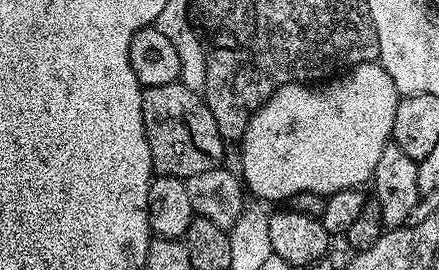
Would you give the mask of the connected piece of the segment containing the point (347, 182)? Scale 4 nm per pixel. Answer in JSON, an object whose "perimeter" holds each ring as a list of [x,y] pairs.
{"perimeter":[[[378,61],[362,63],[346,73],[320,82],[318,85],[290,83],[278,87],[256,109],[249,125],[243,130],[243,171],[246,190],[259,199],[289,201],[297,193],[317,193],[329,196],[341,189],[362,188],[372,182],[377,160],[387,144],[392,142],[393,116],[401,96],[393,85],[393,77],[385,73]]]}

